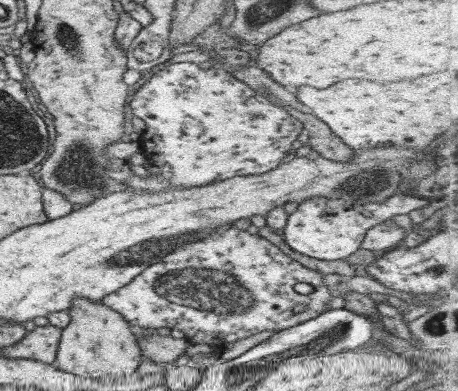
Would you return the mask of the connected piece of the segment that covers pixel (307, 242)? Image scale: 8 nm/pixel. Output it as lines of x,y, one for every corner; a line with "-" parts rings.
393,194
381,203
365,203
358,207
351,200
326,199
313,197
299,203
296,209
286,217
282,239
293,251
325,261
343,260
357,251
365,233
375,225
391,222
395,215
410,215
415,209
430,211
432,205
424,198
415,198

